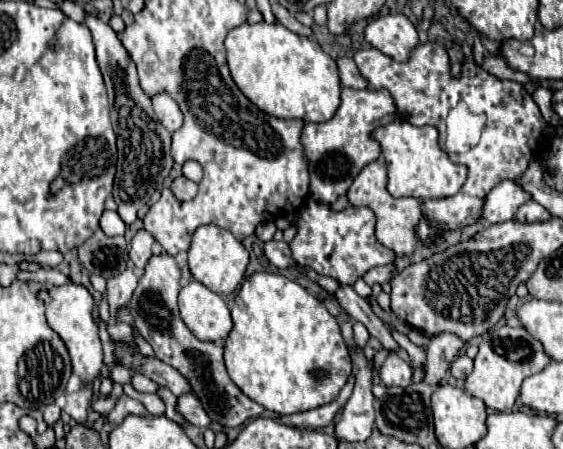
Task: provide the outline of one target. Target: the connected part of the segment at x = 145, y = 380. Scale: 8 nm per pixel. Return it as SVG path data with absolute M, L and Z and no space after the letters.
M135 373L131 385L133 385L137 391L141 391L141 393L155 393L155 391L157 391L157 389L155 389L157 385L155 385L149 377L145 377L143 373Z

